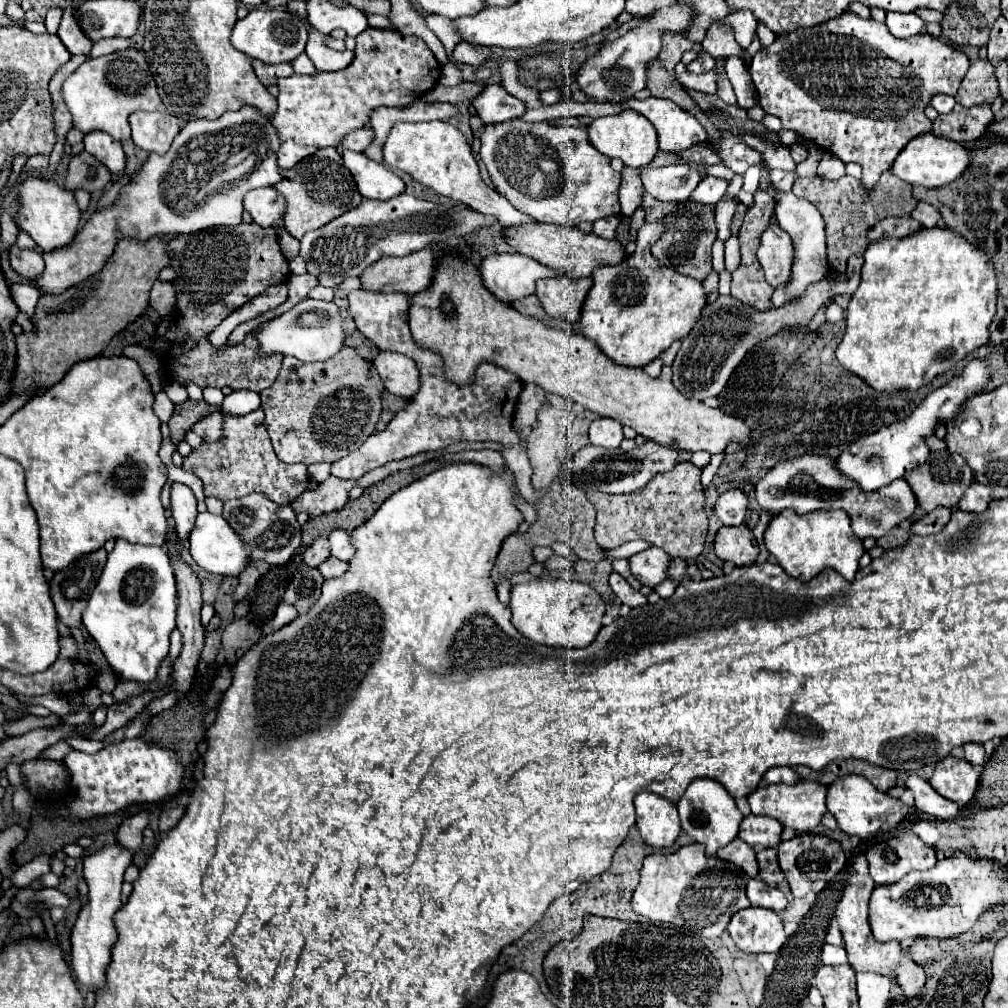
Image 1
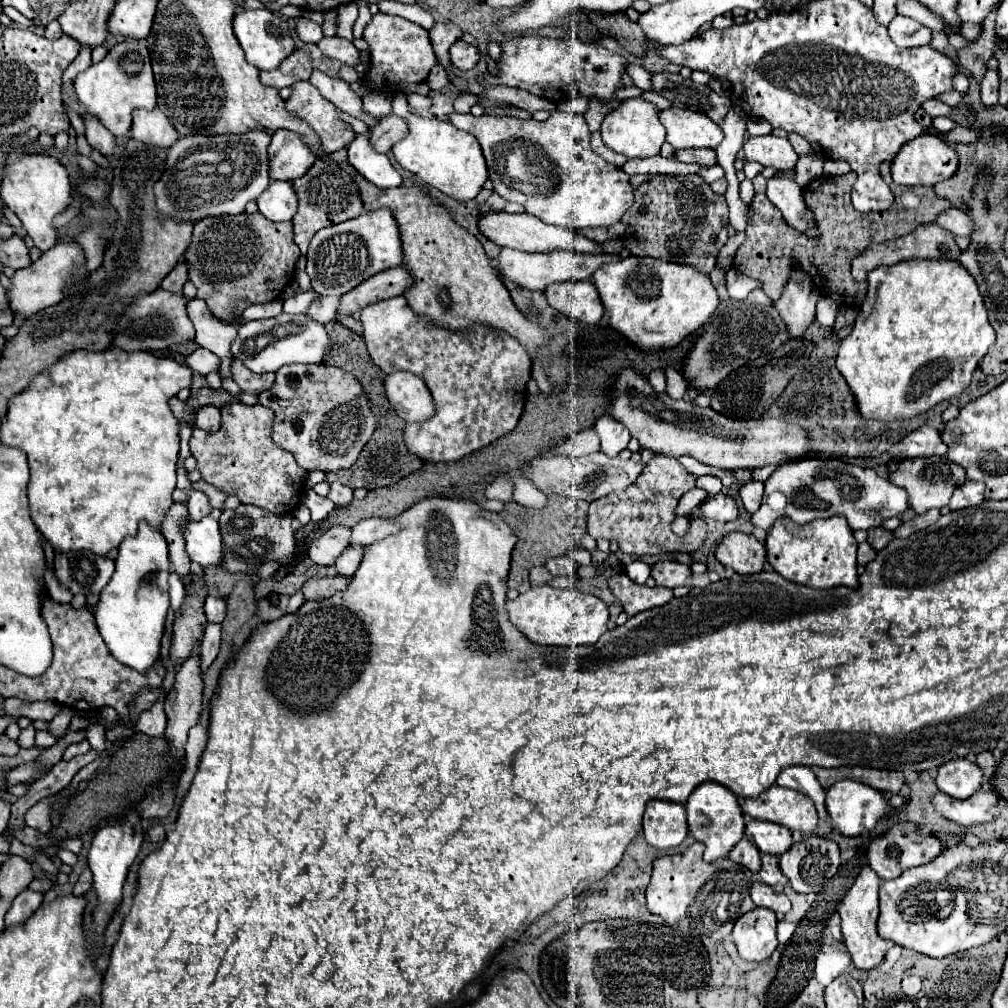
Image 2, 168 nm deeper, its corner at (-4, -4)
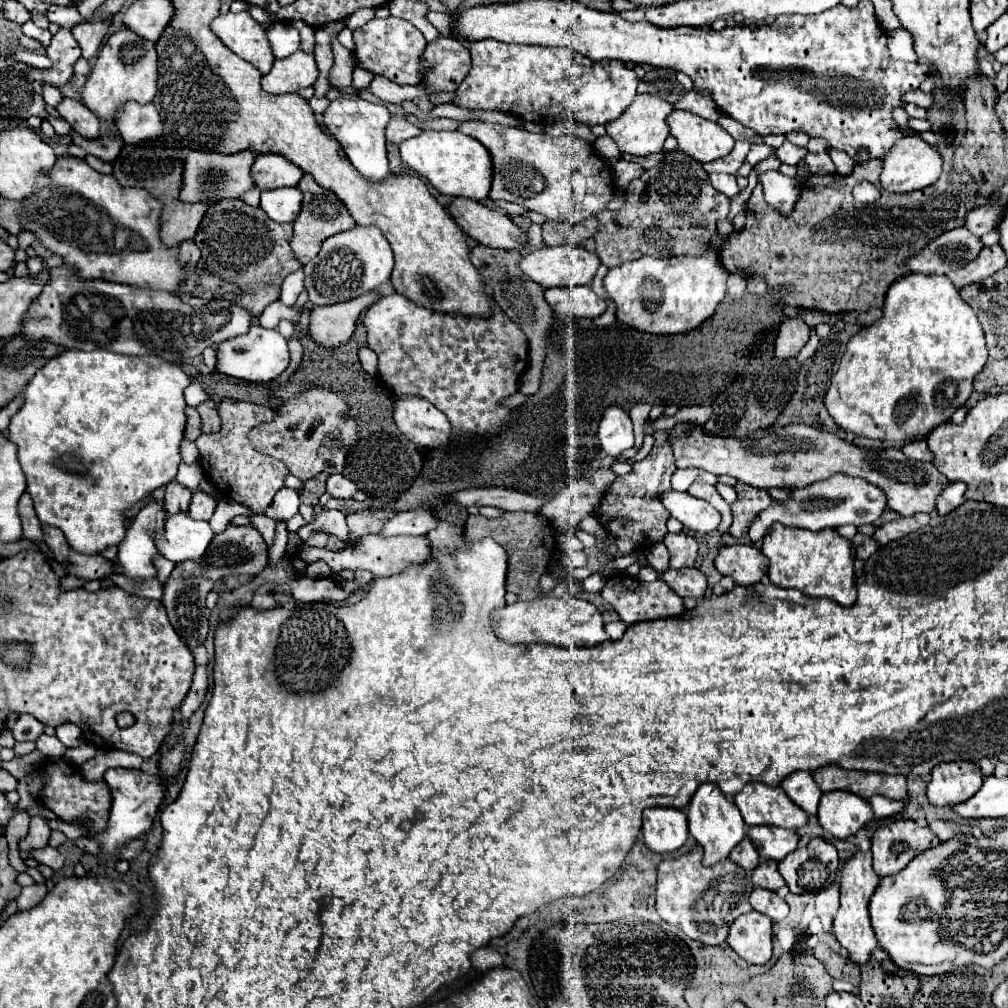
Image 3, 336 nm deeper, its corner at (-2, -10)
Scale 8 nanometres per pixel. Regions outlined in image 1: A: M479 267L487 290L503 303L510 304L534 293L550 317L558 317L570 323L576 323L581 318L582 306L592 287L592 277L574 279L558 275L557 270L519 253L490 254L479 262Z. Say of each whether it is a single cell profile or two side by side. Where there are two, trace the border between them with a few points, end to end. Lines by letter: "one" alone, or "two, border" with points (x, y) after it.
A: two, border (557, 275), (541, 277), (535, 283), (534, 293)

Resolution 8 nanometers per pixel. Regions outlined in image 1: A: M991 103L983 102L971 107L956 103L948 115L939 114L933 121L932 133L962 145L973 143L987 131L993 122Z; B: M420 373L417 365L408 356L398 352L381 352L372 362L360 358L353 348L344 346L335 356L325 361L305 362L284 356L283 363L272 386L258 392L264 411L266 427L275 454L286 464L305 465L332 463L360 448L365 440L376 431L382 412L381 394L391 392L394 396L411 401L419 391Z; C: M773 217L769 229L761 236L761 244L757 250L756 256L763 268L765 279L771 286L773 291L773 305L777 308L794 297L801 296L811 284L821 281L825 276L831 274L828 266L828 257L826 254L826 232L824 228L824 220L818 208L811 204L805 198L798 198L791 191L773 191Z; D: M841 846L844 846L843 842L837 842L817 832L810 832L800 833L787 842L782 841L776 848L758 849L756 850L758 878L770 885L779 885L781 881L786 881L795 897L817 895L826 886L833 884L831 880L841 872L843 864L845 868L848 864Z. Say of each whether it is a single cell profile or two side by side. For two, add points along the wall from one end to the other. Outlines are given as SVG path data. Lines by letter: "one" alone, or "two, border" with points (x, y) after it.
A: one
B: two, border (372, 362), (372, 366), (380, 377), (384, 390)
C: two, border (773, 215), (778, 225), (790, 238), (795, 253), (788, 282), (774, 289)
D: two, border (776, 848), (777, 863), (786, 880)

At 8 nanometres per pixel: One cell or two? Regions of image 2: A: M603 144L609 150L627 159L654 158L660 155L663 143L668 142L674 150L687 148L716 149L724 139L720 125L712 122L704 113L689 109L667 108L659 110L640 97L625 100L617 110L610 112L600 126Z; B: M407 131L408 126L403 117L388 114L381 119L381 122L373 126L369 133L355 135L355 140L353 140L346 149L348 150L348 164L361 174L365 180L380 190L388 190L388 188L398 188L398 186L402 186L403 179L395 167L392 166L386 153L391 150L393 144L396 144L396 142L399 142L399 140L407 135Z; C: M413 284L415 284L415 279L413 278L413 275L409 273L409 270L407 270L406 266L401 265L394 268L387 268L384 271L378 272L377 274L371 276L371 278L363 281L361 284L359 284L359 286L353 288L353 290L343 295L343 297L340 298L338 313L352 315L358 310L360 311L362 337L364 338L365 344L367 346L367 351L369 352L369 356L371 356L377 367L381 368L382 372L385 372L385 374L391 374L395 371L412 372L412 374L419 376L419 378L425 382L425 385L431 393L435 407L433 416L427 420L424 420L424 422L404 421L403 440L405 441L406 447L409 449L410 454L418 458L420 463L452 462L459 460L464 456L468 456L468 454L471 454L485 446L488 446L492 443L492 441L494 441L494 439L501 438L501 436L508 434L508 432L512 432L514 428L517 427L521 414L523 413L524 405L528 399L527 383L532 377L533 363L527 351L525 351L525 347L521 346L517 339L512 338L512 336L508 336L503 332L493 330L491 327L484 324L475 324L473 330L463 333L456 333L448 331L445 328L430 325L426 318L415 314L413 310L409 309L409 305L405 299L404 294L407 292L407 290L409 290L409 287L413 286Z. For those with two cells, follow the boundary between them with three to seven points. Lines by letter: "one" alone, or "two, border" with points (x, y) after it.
A: two, border (660, 110), (657, 115), (660, 123), (665, 128), (666, 140)
B: two, border (368, 133), (369, 144), (377, 151), (385, 153)
C: two, border (404, 295), (380, 299), (369, 303), (360, 311)

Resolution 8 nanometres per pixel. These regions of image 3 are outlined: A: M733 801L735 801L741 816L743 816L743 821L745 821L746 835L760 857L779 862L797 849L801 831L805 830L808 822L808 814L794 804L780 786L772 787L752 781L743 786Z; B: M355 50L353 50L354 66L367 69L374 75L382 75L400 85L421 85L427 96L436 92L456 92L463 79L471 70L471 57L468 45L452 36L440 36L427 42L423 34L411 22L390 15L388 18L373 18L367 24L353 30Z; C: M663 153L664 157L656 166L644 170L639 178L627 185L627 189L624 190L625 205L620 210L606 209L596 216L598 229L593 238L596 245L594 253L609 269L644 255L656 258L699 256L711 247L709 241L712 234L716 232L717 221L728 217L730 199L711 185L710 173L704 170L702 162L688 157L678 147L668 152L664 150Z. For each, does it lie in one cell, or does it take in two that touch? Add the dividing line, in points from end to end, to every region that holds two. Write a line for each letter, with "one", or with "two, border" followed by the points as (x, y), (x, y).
A: two, border (747, 828), (749, 826), (765, 824), (795, 829), (800, 832)
B: two, border (427, 42), (419, 57), (420, 84)
C: one

